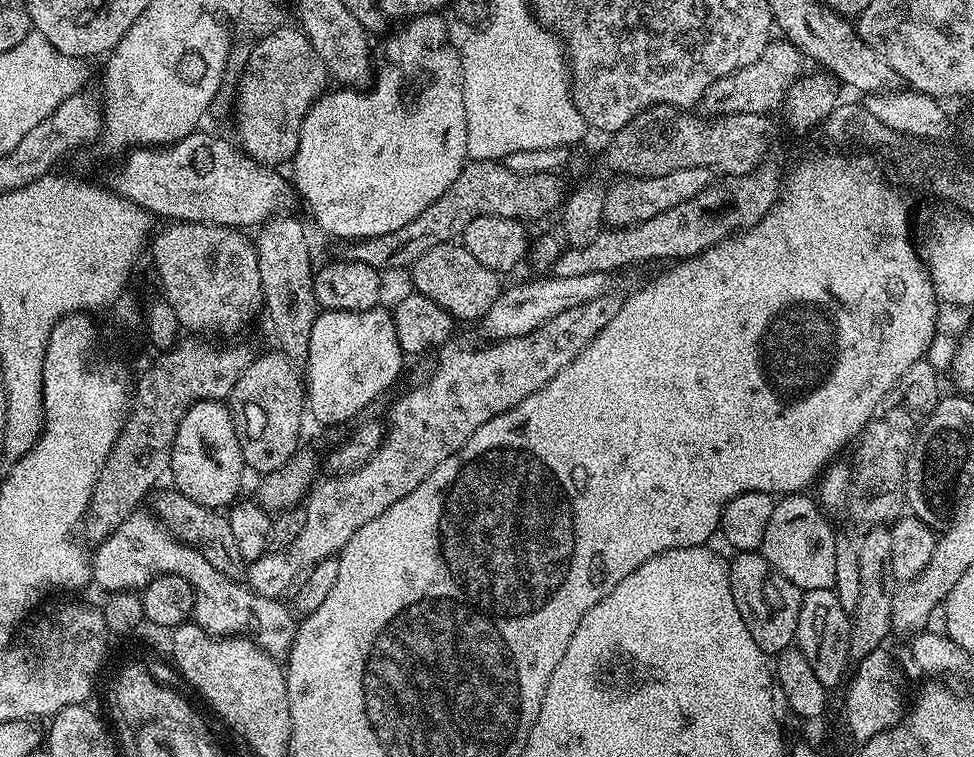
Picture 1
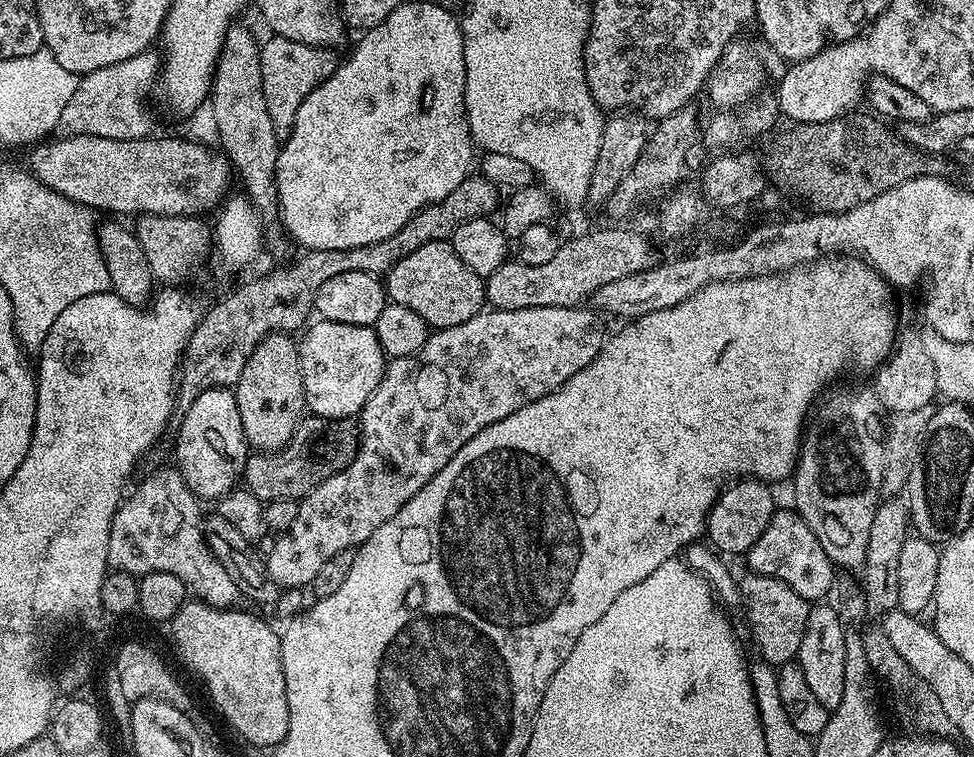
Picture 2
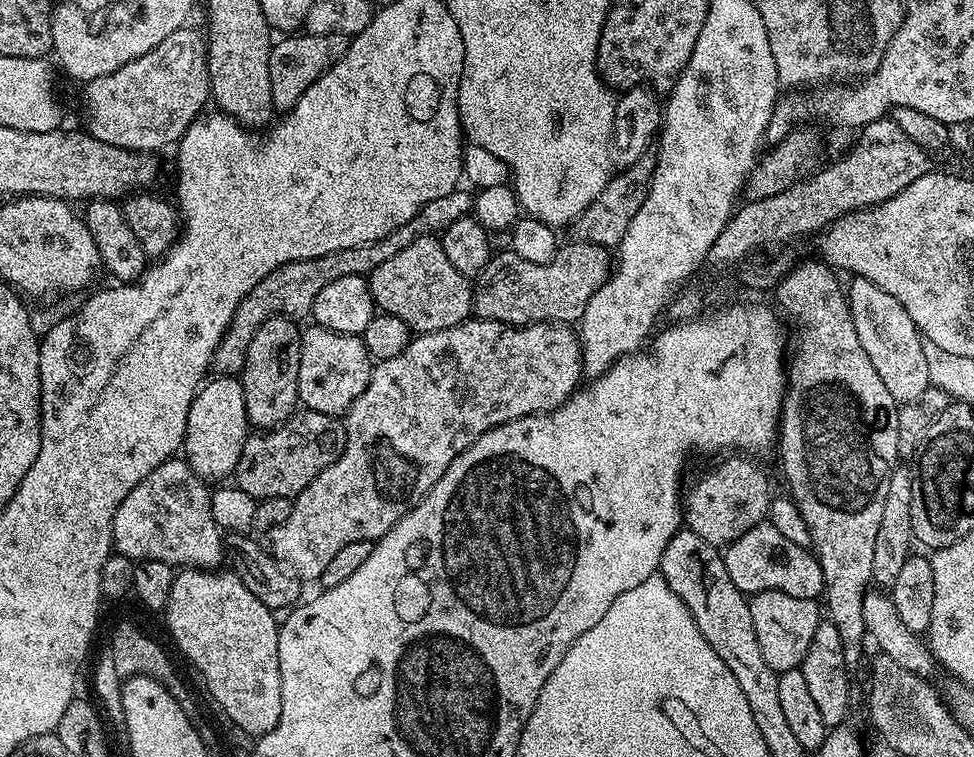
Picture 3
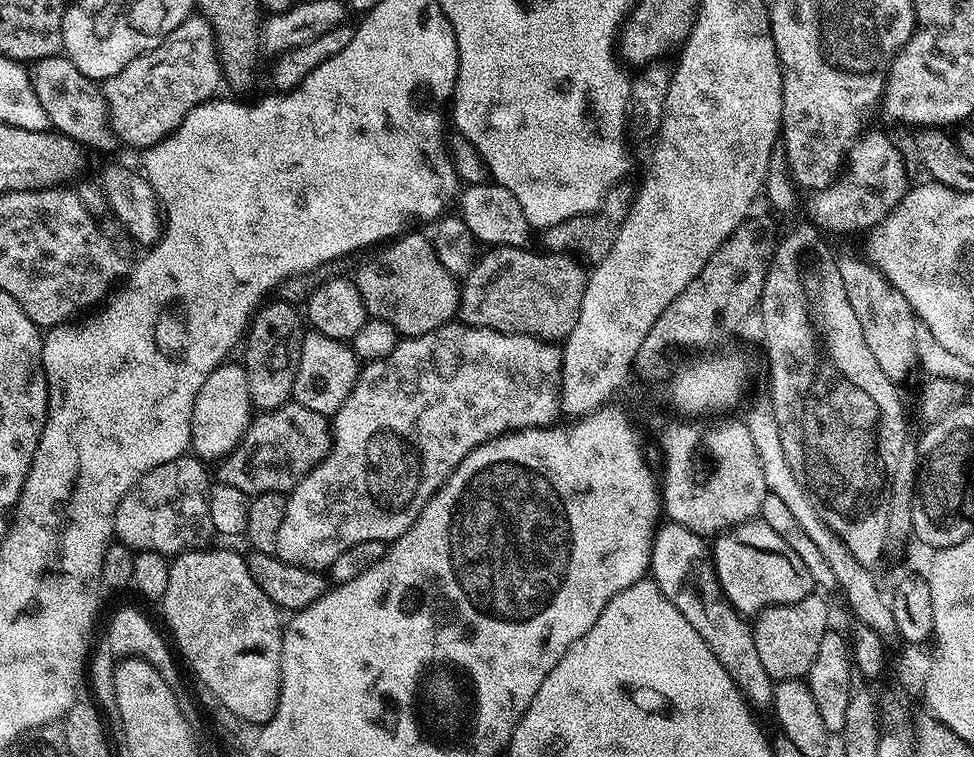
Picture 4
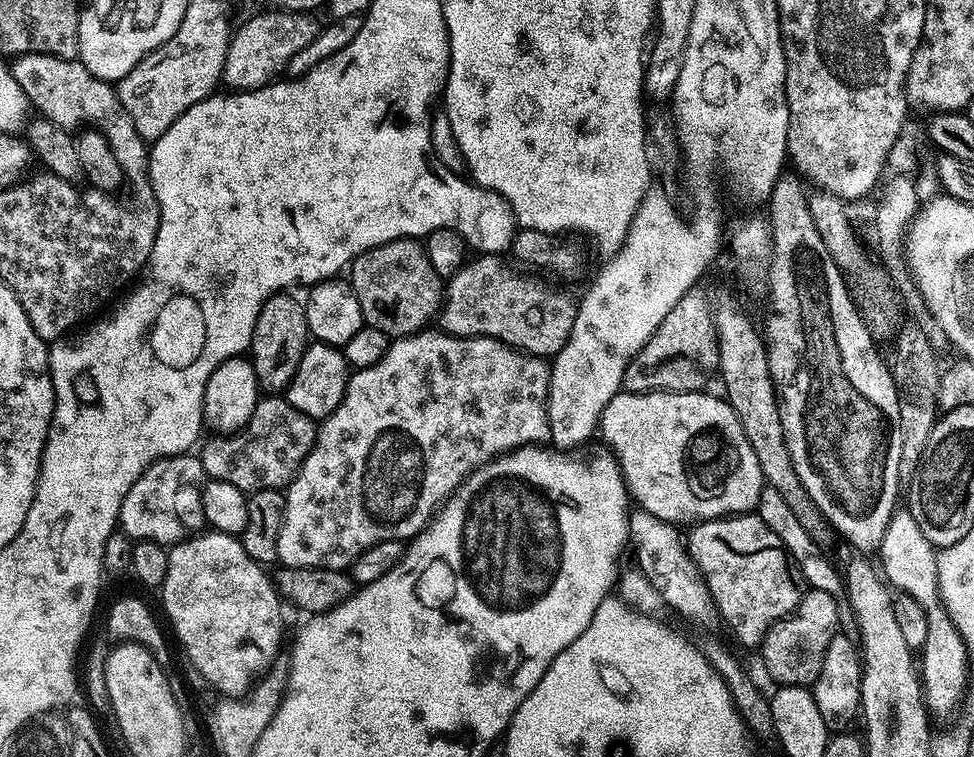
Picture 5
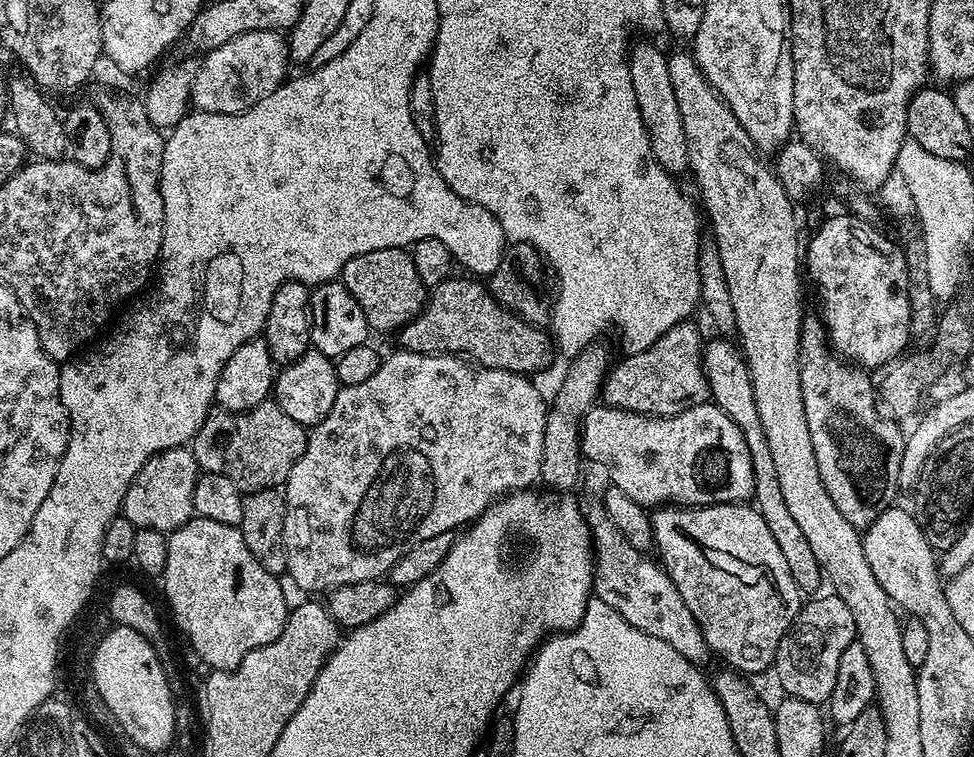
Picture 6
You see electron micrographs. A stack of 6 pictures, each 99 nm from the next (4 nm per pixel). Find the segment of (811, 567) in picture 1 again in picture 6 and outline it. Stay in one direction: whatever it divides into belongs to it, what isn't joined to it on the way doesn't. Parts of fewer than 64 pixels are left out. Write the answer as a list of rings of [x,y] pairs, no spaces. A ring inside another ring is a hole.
[[[748,502],[742,504],[706,504],[703,506],[660,506],[651,513],[651,517],[654,548],[655,551],[660,551],[660,556],[658,555],[659,563],[674,582],[678,594],[682,594],[682,602],[686,602],[686,606],[690,606],[690,614],[694,614],[694,618],[713,653],[719,659],[721,656],[728,663],[725,665],[729,669],[741,674],[764,672],[767,668],[769,671],[775,665],[776,651],[780,645],[780,639],[784,637],[786,630],[790,630],[794,618],[800,613],[802,593],[799,586],[794,582],[794,578],[790,574],[790,565],[786,563],[782,550],[778,550],[778,542],[774,542],[774,534],[770,534],[770,526],[766,526],[759,508]]]

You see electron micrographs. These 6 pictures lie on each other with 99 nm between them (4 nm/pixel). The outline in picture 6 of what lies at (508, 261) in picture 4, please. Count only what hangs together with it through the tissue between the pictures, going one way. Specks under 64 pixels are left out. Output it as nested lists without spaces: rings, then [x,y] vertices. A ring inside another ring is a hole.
[[[479,279],[443,280],[427,293],[424,309],[399,329],[399,347],[405,352],[459,354],[487,368],[521,374],[540,372],[552,360],[554,340],[547,331],[523,324],[516,312],[504,307]]]

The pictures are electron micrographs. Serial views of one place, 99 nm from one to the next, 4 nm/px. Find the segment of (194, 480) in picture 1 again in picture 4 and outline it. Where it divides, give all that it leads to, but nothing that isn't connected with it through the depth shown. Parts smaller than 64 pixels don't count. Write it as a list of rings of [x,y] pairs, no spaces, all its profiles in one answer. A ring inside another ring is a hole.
[[[240,362],[231,363],[219,364],[214,374],[210,374],[206,382],[202,382],[202,390],[198,390],[198,398],[194,398],[190,448],[199,459],[205,462],[211,460],[219,462],[229,456],[246,434],[254,415],[244,365]]]

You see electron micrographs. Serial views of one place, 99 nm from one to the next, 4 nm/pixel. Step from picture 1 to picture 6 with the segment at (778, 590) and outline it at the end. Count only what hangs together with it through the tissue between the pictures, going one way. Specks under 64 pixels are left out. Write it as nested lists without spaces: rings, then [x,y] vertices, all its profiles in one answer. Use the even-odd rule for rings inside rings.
[[[835,594],[817,595],[801,607],[794,618],[790,630],[780,639],[776,651],[774,673],[785,697],[793,696],[802,702],[823,705],[834,690],[834,681],[838,679],[838,662],[846,646],[857,639],[854,626],[854,614],[850,614],[850,606],[842,602]]]

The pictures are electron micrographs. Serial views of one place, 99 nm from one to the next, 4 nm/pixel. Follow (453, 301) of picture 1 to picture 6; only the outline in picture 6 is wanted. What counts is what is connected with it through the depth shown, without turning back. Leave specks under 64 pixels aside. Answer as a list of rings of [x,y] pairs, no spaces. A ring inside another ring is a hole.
[[[387,248],[358,254],[358,258],[350,258],[350,262],[346,262],[339,279],[346,290],[354,294],[354,302],[362,306],[362,314],[366,314],[366,322],[373,333],[395,333],[424,309],[426,289],[422,278],[418,278],[418,270],[414,270],[411,251]]]

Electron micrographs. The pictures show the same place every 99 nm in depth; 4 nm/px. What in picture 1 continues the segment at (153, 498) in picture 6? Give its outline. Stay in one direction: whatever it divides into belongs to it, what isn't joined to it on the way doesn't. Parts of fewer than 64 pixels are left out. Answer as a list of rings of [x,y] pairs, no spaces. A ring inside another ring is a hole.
[[[144,511],[132,512],[130,518],[126,518],[126,522],[122,522],[122,526],[118,526],[118,530],[114,530],[114,534],[107,536],[96,548],[92,559],[94,584],[111,594],[142,590],[159,576],[186,578],[196,596],[194,620],[200,627],[212,636],[239,634],[249,637],[272,656],[287,657],[298,627],[297,617],[292,617],[293,609],[288,609],[283,599],[260,596],[251,587],[232,580],[236,578],[218,570],[218,566],[210,566],[210,562],[206,562],[196,548],[177,540],[159,516]]]

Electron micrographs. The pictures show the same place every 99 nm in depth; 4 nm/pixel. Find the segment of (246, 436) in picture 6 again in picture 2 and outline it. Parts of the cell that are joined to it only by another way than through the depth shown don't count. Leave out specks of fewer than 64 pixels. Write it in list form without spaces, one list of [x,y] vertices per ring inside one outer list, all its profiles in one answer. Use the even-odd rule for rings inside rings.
[[[305,415],[294,430],[287,448],[278,452],[256,452],[249,455],[242,477],[243,487],[254,498],[270,500],[295,500],[309,496],[312,489],[323,480],[338,474],[356,456],[360,449],[360,429],[355,419],[330,420],[321,416]]]

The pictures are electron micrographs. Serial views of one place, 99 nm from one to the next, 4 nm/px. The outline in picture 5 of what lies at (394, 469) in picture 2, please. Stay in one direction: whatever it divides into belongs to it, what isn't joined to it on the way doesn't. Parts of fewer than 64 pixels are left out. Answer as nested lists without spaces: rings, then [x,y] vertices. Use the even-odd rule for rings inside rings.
[[[421,330],[412,336],[401,336],[389,343],[386,354],[374,366],[357,368],[349,375],[342,402],[319,425],[312,453],[302,462],[284,497],[284,525],[278,534],[278,561],[285,568],[351,569],[356,560],[383,540],[411,541],[432,523],[432,517],[464,482],[479,468],[497,457],[517,449],[539,445],[548,440],[548,378],[547,359],[518,352],[489,336],[449,336],[443,330]]]

